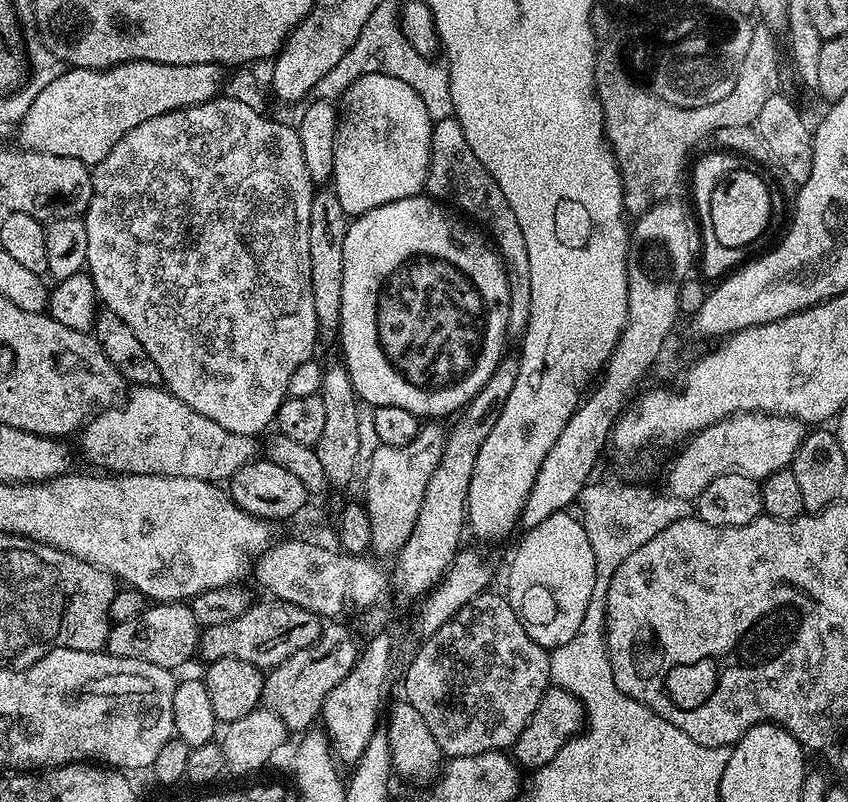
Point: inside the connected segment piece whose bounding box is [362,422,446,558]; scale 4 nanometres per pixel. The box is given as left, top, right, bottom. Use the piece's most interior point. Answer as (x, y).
(394, 484)

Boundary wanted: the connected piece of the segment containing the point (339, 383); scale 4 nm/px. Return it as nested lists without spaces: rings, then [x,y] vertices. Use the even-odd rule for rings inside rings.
[[[342,362],[323,365],[324,373],[318,395],[326,409],[326,423],[322,435],[318,437],[315,450],[322,461],[322,470],[326,470],[326,478],[333,489],[344,488],[357,475],[358,462],[358,410],[362,406],[354,386],[350,382],[348,367]]]

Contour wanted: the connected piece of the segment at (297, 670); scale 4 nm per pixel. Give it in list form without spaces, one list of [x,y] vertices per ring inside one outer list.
[[[328,622],[321,627],[320,639],[310,646],[290,654],[286,662],[271,669],[264,677],[263,707],[271,708],[284,719],[284,724],[292,734],[303,734],[321,719],[324,710],[324,699],[334,686],[350,674],[358,659],[356,636],[344,624]]]

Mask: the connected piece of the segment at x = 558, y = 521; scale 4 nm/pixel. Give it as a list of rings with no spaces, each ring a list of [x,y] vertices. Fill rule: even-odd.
[[[568,510],[550,514],[546,522],[538,522],[538,526],[527,529],[523,534],[524,541],[517,546],[516,553],[512,556],[512,565],[508,568],[506,599],[514,614],[518,614],[526,634],[530,634],[530,638],[534,638],[538,646],[551,650],[562,646],[562,642],[570,642],[570,638],[578,634],[582,618],[586,618],[586,606],[590,606],[596,585],[594,550],[583,523]]]

